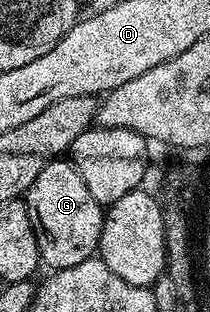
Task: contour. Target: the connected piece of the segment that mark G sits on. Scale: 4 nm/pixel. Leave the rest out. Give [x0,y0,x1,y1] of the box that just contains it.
[25,161,105,271]

